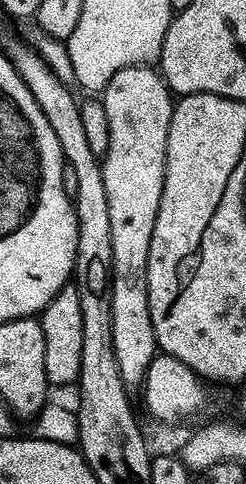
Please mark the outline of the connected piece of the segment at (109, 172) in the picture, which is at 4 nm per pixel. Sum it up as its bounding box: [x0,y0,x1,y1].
[101,65,175,389]

